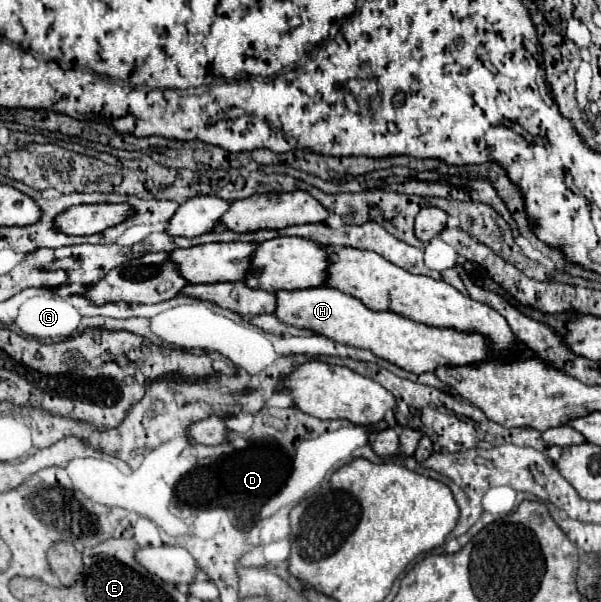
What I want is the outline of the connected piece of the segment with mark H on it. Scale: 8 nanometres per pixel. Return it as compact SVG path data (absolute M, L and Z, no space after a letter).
M329 286L305 290L279 290L275 316L289 326L307 328L315 334L327 336L339 344L371 350L375 356L413 374L435 372L439 364L475 364L487 356L487 340L481 334L465 334L451 328L433 328L407 320L393 312L373 312L363 302Z

